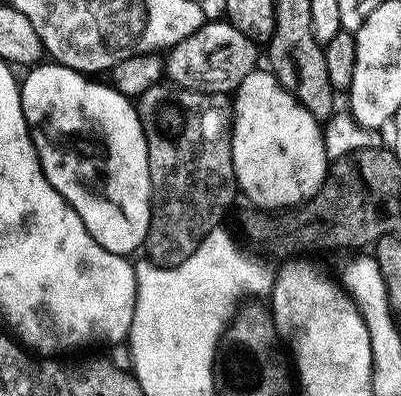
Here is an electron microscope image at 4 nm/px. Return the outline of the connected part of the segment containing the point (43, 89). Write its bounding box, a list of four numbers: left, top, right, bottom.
[20,63,152,255]

